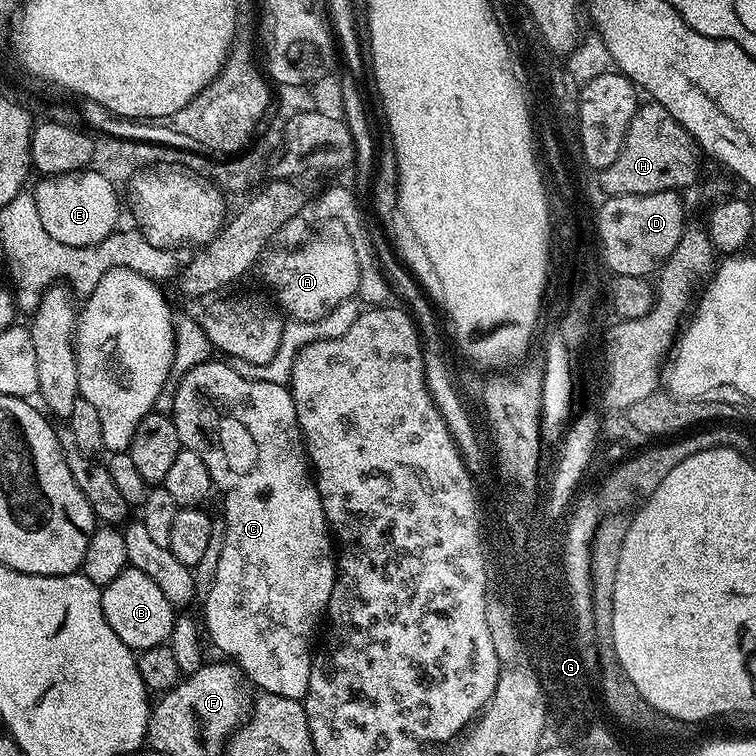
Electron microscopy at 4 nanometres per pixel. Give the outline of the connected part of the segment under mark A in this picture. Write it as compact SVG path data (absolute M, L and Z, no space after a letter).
M324 232L320 240L306 241L301 252L280 252L270 256L264 276L276 295L275 303L285 313L288 311L293 321L320 320L328 312L351 301L351 296L355 297L360 291L361 273L355 246L340 232Z

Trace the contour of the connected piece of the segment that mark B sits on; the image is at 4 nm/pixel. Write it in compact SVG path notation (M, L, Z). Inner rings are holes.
M131 566L125 568L114 582L103 585L100 597L102 598L102 614L106 614L106 622L110 622L110 630L122 638L127 648L137 653L145 652L165 643L172 632L174 609L172 603L158 590L158 582L153 582L142 570Z

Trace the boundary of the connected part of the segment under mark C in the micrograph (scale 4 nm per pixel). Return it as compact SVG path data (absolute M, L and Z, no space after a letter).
M216 358L208 360L205 364L194 365L190 371L181 378L180 384L176 388L176 396L173 398L173 408L171 410L171 417L176 421L176 429L178 430L178 438L180 439L181 445L187 451L198 454L198 458L202 458L202 462L206 462L206 470L210 470L210 478L212 479L213 485L224 495L224 512L222 512L222 519L225 522L225 534L224 540L218 544L218 552L220 550L220 557L216 560L216 573L212 576L212 589L208 592L208 597L204 600L204 624L208 627L208 634L206 630L206 636L212 639L212 644L220 652L225 652L225 657L231 658L236 667L240 669L241 673L245 677L248 676L257 684L257 689L260 692L269 692L270 694L278 694L282 698L290 698L291 700L303 701L306 690L308 689L308 683L310 682L310 670L312 669L312 658L314 655L314 640L312 644L312 631L315 630L316 624L315 620L325 615L326 609L328 607L328 599L330 594L334 590L334 582L336 581L336 556L334 555L334 540L330 535L329 528L330 525L324 518L324 511L322 510L322 502L320 501L320 491L316 489L314 483L313 473L310 471L310 461L306 455L306 449L304 447L304 437L300 434L300 423L296 417L296 407L294 406L294 398L292 397L291 391L283 384L274 384L268 381L262 380L251 380L247 375L244 376L240 372L235 372L228 364L219 364Z

